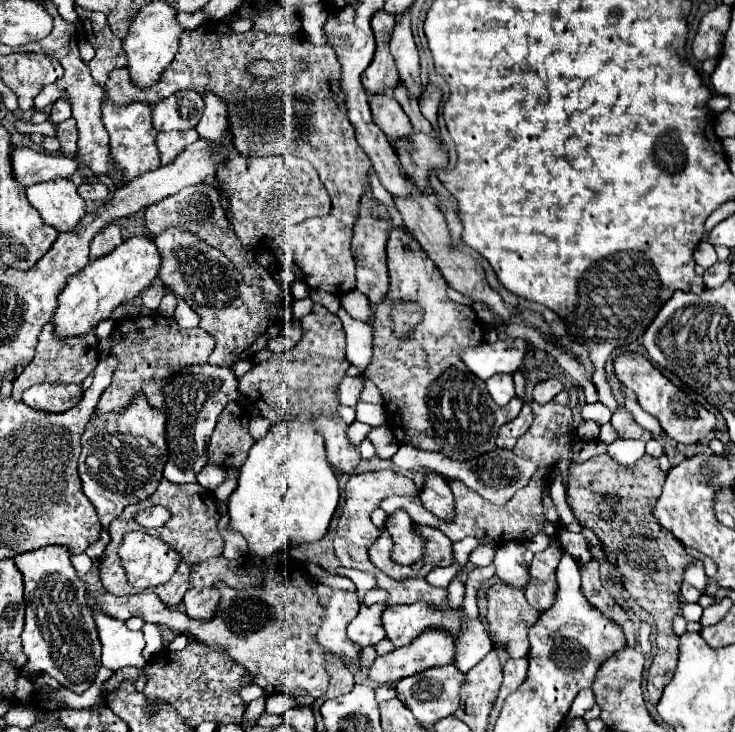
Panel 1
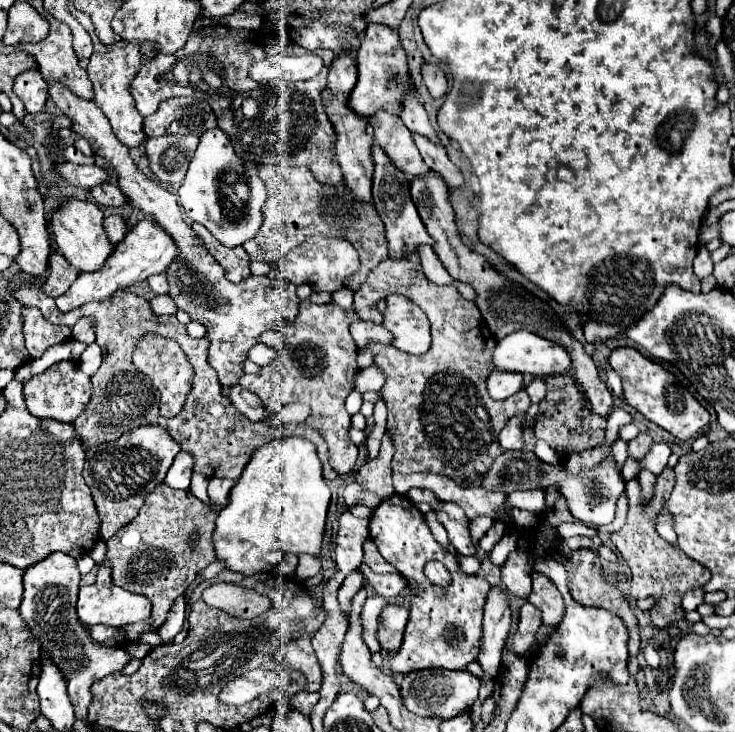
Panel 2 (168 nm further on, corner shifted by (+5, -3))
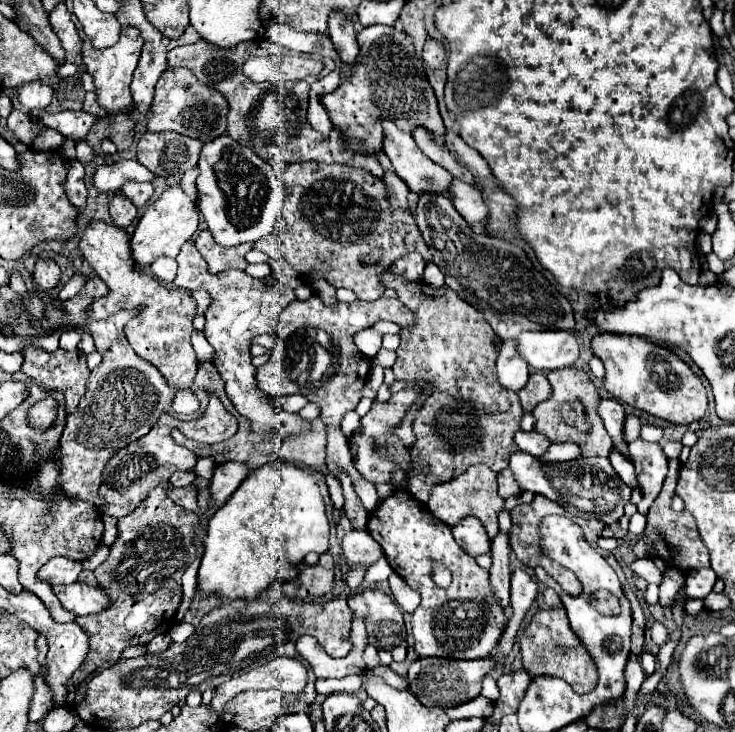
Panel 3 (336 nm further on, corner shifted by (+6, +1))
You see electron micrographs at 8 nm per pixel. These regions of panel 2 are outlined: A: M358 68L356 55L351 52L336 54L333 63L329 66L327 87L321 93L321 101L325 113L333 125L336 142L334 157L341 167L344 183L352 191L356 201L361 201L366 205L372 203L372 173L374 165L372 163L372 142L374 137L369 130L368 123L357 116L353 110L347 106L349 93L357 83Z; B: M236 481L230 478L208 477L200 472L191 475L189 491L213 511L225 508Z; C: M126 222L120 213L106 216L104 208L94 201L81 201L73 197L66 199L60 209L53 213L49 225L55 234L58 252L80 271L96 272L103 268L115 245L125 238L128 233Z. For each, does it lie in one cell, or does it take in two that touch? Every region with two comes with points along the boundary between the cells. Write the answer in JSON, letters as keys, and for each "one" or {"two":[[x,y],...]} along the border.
{"A":"one","B":{"two":[[210,477],[207,495],[217,508]]},"C":{"two":[[106,216],[102,221],[102,226],[106,236],[115,244]]}}

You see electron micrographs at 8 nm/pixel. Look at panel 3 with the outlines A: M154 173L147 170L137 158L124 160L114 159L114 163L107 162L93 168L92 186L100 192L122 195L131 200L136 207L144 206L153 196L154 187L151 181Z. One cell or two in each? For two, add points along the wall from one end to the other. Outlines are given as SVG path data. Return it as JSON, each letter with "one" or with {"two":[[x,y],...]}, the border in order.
{"A":{"two":[[150,182],[126,181],[116,193]]}}

